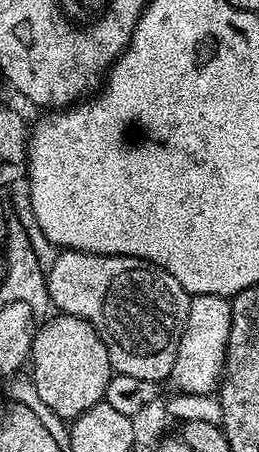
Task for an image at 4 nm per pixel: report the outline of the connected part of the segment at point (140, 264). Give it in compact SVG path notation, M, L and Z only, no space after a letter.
M62 250L45 275L51 305L59 313L84 318L94 327L108 350L110 366L115 373L132 375L147 382L161 382L169 377L185 332L191 301L190 293L172 278L172 274L138 256L101 256Z

